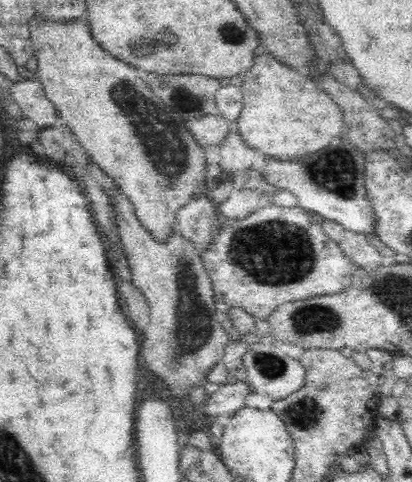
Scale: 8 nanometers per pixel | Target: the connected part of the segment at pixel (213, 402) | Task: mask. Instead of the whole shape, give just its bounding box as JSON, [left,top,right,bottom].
[200,382,255,418]

